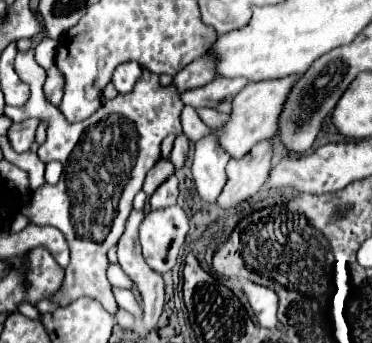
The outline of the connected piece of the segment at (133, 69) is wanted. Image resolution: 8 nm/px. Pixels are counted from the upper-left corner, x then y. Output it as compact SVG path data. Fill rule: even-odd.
M126 61L126 63L120 63L114 71L114 77L112 77L112 83L114 87L118 89L118 93L130 93L136 79L140 77L140 65L136 61Z

